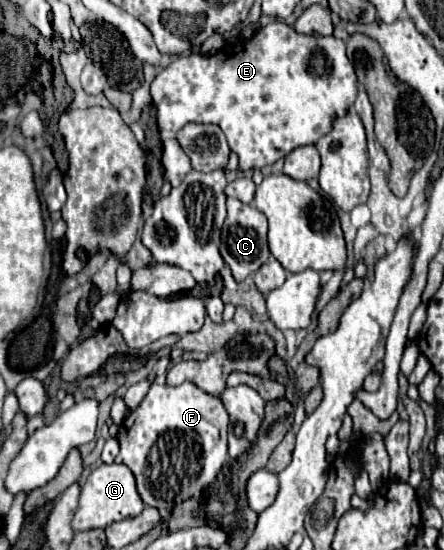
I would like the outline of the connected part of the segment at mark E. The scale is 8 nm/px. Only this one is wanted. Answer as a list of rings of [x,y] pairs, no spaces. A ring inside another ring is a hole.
[[[273,21],[269,23],[267,27],[261,27],[259,33],[241,43],[241,45],[235,45],[231,49],[225,49],[223,55],[221,51],[215,53],[215,55],[199,55],[199,53],[193,53],[189,57],[177,57],[175,63],[169,63],[151,83],[151,97],[153,97],[153,105],[157,107],[157,125],[159,135],[162,140],[173,138],[176,136],[177,131],[181,127],[185,127],[187,123],[215,123],[223,129],[227,141],[229,141],[229,147],[231,151],[235,151],[239,155],[239,169],[241,171],[249,171],[249,169],[261,169],[265,165],[273,165],[277,159],[283,159],[287,153],[291,153],[295,147],[301,147],[301,145],[313,145],[321,135],[329,133],[329,129],[333,127],[333,121],[337,117],[343,117],[349,107],[353,105],[355,97],[357,97],[357,77],[355,77],[355,71],[353,71],[353,65],[349,63],[347,55],[345,55],[345,43],[335,39],[333,35],[331,37],[321,37],[321,35],[299,35],[293,31],[293,27],[281,23],[281,21]]]

